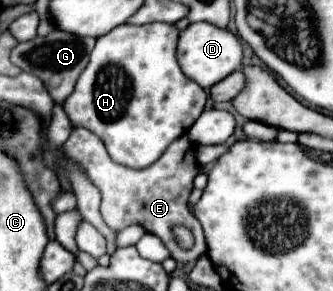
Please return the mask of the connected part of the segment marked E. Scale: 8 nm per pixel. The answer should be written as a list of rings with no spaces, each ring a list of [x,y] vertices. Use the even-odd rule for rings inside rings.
[[[72,129],[62,149],[66,155],[70,155],[70,159],[74,159],[76,163],[84,167],[92,183],[100,189],[102,193],[100,213],[112,229],[120,231],[132,223],[138,223],[148,233],[158,235],[164,241],[164,245],[170,249],[176,261],[194,261],[200,255],[204,255],[206,251],[204,231],[200,223],[194,219],[194,215],[188,211],[188,195],[192,191],[192,181],[196,177],[198,163],[194,157],[194,147],[186,135],[170,143],[170,147],[162,153],[162,157],[146,169],[130,169],[130,167],[114,163],[110,155],[106,153],[104,143],[92,131],[86,131],[86,129]],[[176,225],[188,227],[192,231],[196,241],[190,249],[182,249],[178,245],[176,235],[174,235]]]

